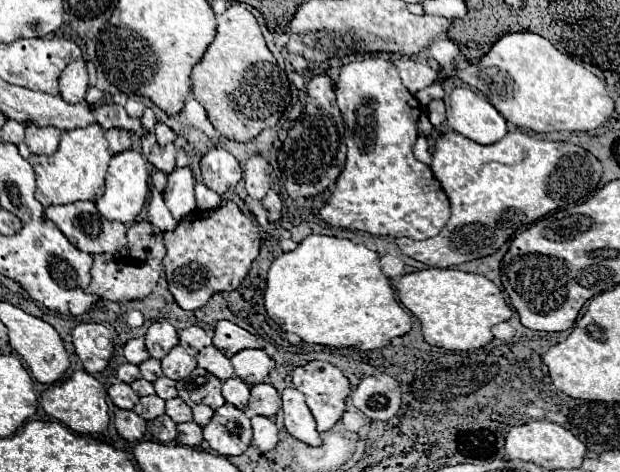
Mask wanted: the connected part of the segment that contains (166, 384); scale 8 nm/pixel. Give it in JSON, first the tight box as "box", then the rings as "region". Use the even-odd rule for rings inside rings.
{"box":[155,377,177,399],"region":[[[159,377],[155,383],[155,393],[161,397],[161,399],[173,399],[177,397],[177,389],[175,389],[175,381],[169,379],[169,377]]]}

